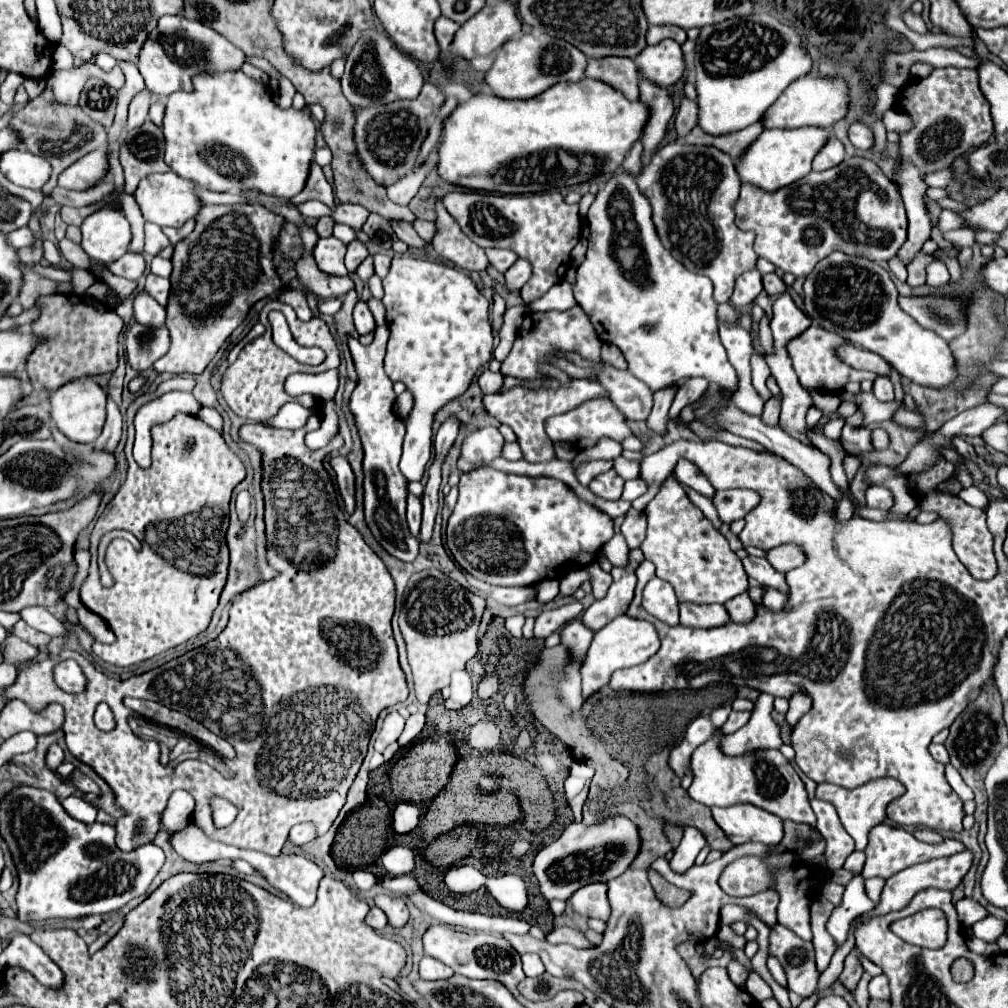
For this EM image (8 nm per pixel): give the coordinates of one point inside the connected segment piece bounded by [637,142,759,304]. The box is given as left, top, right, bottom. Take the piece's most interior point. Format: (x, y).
(692, 189)

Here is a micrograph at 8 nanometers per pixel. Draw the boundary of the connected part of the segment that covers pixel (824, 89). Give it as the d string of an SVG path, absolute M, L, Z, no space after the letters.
M803 76L795 80L779 98L777 102L763 114L761 124L763 128L829 128L847 112L847 86L841 80L825 80L815 76Z

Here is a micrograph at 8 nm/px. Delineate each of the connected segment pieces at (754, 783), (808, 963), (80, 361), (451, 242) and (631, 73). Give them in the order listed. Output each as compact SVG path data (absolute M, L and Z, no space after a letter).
M719 728L711 740L703 742L691 756L693 784L689 786L689 796L705 806L733 806L733 804L753 804L763 808L783 820L815 824L815 814L809 806L809 798L805 786L791 762L779 750L759 750L745 752L743 756L727 756L719 750L719 740L723 738L723 730Z
M775 924L769 932L769 956L775 956L781 962L789 990L803 998L817 990L821 974L815 964L815 950L811 942L805 942L785 926Z
M43 294L37 298L35 306L39 306L41 314L31 322L31 332L43 340L27 358L25 370L29 382L41 384L51 392L69 380L105 374L117 368L117 338L123 328L123 320L115 310L87 294Z
M437 202L437 226L439 232L433 238L433 248L435 252L443 258L449 260L451 264L463 268L463 270L485 270L489 266L485 250L479 248L473 240L469 240L459 224L447 214L441 202Z
M589 58L585 76L617 88L631 102L639 100L639 72L631 58Z

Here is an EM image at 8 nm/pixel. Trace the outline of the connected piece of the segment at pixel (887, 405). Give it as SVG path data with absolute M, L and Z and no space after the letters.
M860 392L856 394L855 403L864 414L864 421L861 427L866 427L872 422L891 419L894 412L904 405L904 402L897 400L880 402L872 392Z

